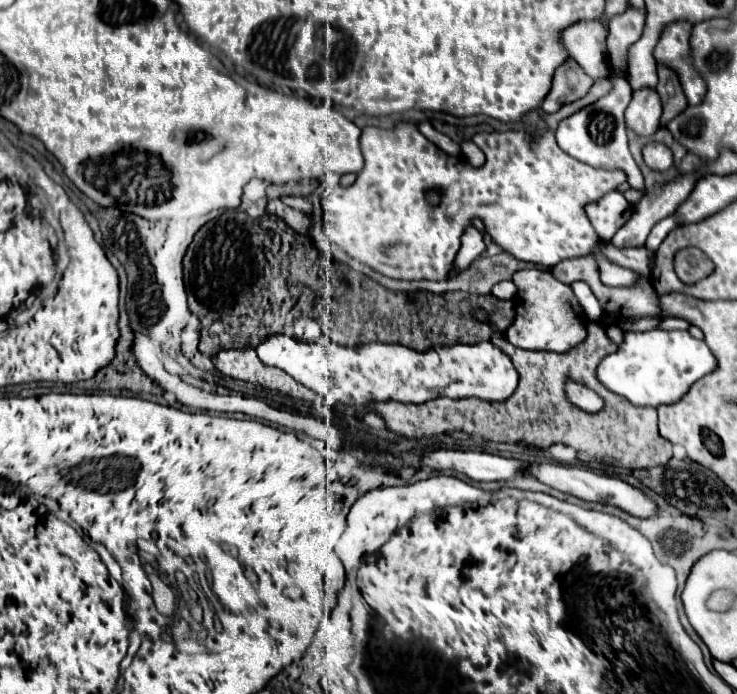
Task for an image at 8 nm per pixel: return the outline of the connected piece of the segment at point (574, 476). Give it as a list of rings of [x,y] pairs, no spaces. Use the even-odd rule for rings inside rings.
[[[532,464],[532,468],[528,472],[536,480],[540,480],[540,482],[544,482],[544,484],[548,484],[548,486],[560,490],[560,492],[566,492],[566,494],[572,494],[580,500],[586,500],[586,502],[610,504],[610,506],[622,508],[624,512],[628,512],[632,516],[638,516],[638,518],[660,514],[660,506],[646,492],[642,492],[640,488],[630,486],[628,482],[624,482],[620,478],[614,478],[614,476],[600,476],[600,474],[596,474],[592,470],[586,470],[586,468],[562,466],[562,464]]]

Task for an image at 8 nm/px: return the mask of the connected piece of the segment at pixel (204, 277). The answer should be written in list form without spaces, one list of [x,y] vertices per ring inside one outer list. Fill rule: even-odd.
[[[224,210],[218,218],[206,222],[194,234],[194,240],[184,254],[182,268],[188,292],[188,308],[202,322],[202,354],[214,356],[224,348],[256,348],[270,334],[288,334],[290,320],[298,324],[298,316],[302,316],[302,320],[316,326],[320,324],[322,310],[326,312],[326,308],[320,308],[320,250],[312,252],[312,242],[294,232],[282,218],[274,214],[254,220],[244,210]],[[290,276],[298,276],[298,280],[290,284]]]

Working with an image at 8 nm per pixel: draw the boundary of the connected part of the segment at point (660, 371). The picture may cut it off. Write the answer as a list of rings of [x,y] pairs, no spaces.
[[[624,330],[618,350],[598,364],[596,376],[610,392],[616,392],[630,404],[658,408],[662,404],[678,402],[696,380],[714,372],[714,368],[716,356],[704,340],[692,338],[688,330]]]

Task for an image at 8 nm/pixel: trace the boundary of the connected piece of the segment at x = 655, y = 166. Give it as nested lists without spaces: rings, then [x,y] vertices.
[[[648,142],[642,150],[644,154],[644,162],[646,166],[650,166],[652,170],[664,172],[672,166],[672,150],[666,144],[660,142]]]

